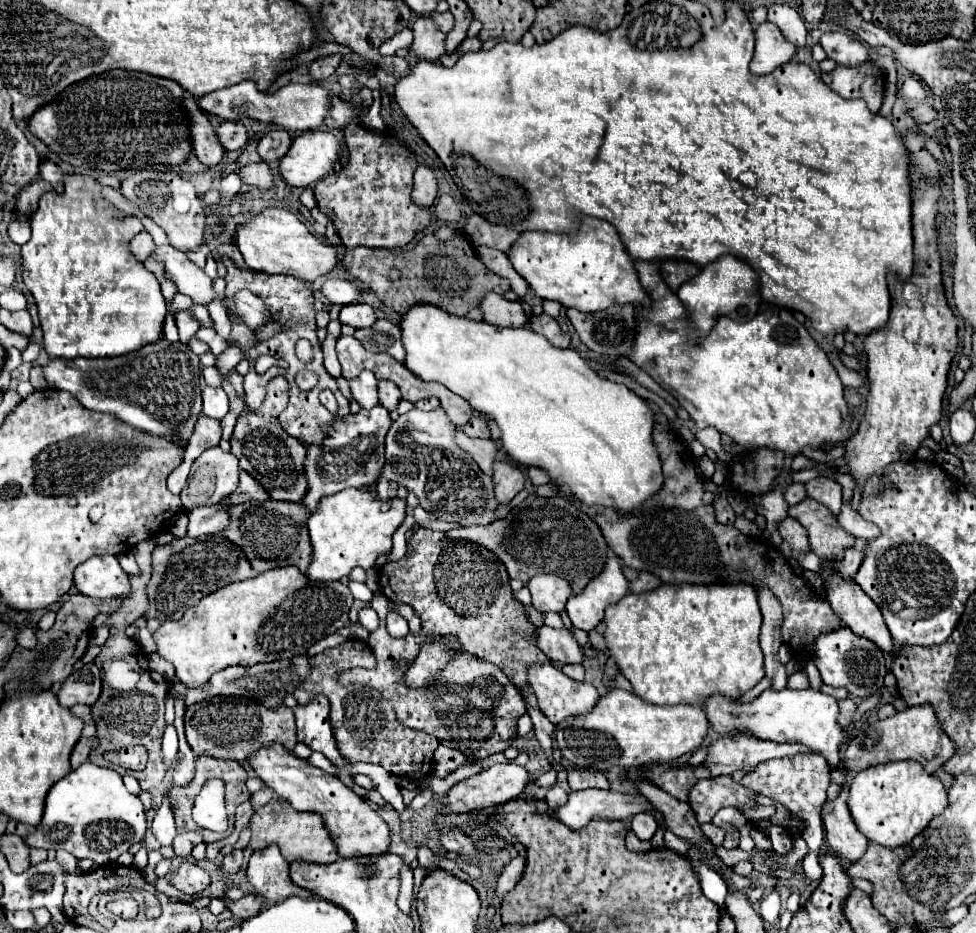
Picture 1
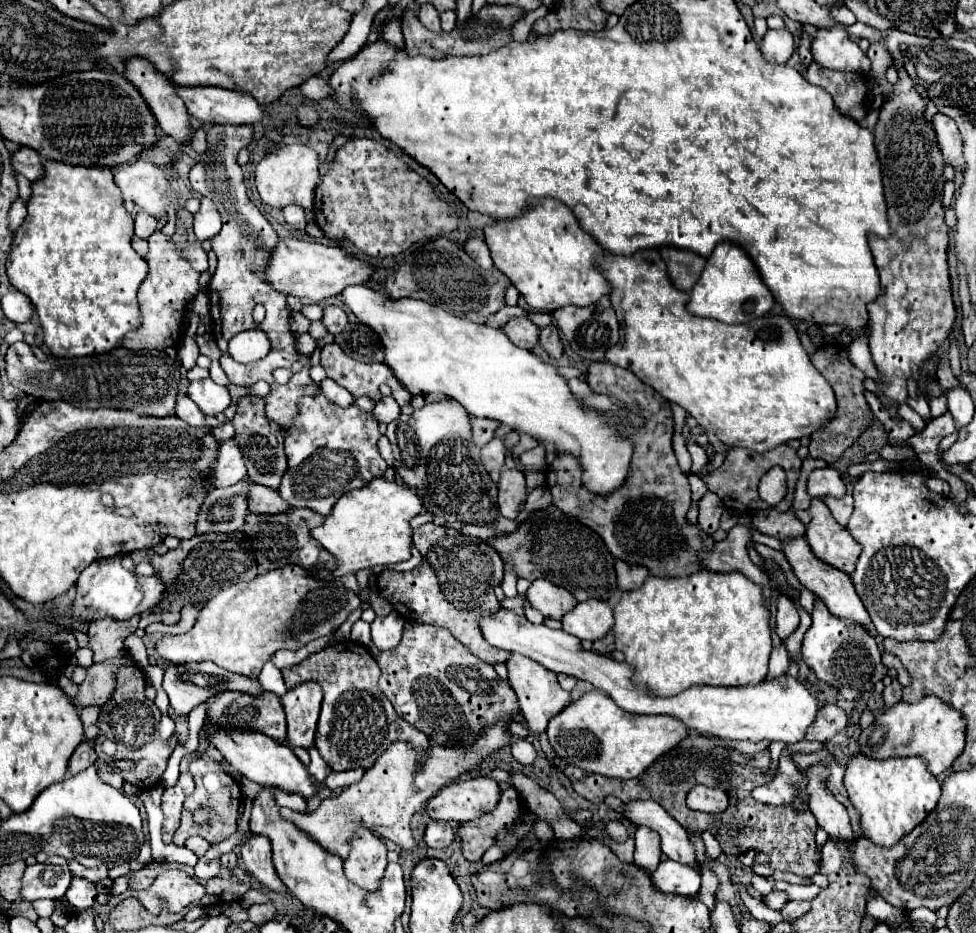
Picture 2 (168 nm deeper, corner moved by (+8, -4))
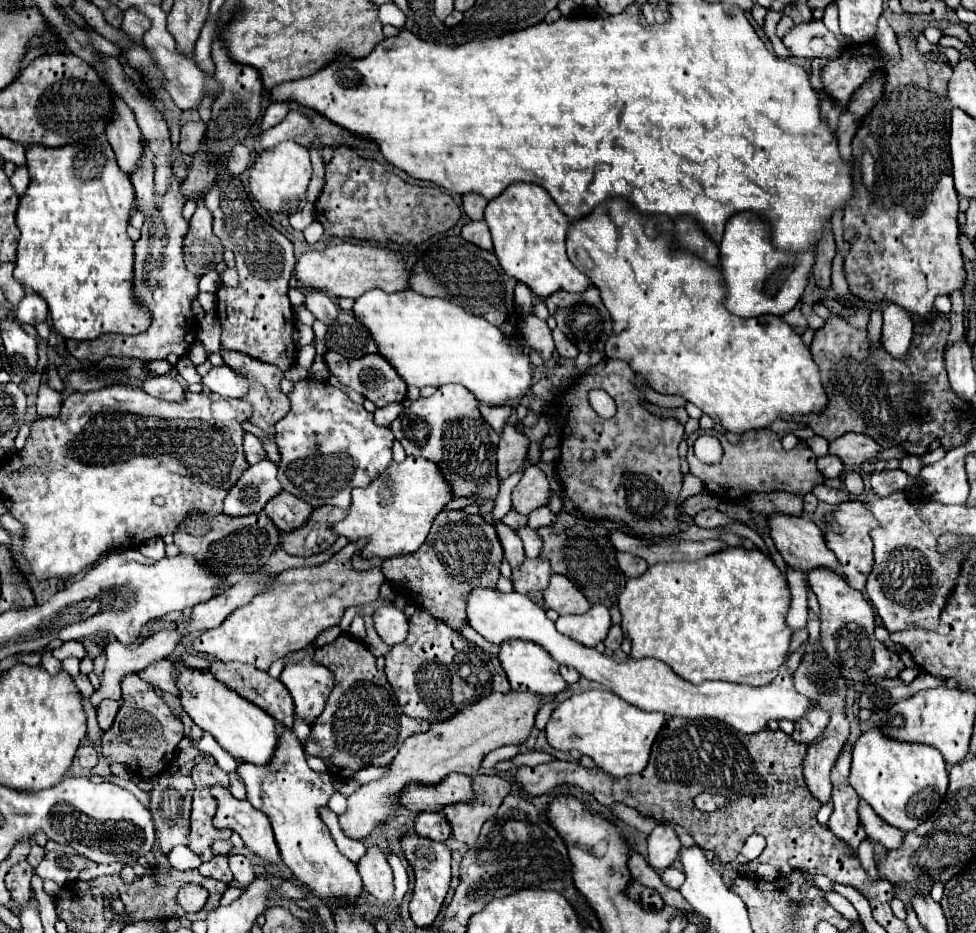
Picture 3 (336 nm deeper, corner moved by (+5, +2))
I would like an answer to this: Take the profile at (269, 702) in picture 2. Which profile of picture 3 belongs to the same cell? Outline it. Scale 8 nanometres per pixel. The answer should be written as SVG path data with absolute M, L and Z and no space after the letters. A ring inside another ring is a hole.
M214 660L210 664L210 672L214 674L216 680L226 684L230 690L240 694L244 700L260 706L264 712L274 716L274 720L278 724L282 724L284 728L292 728L292 722L294 722L294 702L292 702L292 696L290 696L288 688L284 688L284 684L280 680L268 676L268 672L260 672L260 670L252 668L252 666L236 664L236 662L218 662L218 660Z

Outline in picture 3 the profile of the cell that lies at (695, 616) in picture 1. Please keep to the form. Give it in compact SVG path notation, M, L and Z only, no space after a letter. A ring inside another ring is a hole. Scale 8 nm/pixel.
M726 548L724 552L716 552L712 556L706 556L704 560L696 562L696 564L656 564L650 566L648 572L644 576L638 578L630 578L626 582L624 592L618 596L618 608L622 616L621 628L625 638L632 642L632 658L658 658L662 662L666 662L680 678L684 678L690 684L702 684L704 680L724 680L724 682L740 682L740 684L748 684L748 686L760 686L766 684L768 680L772 680L772 676L776 674L776 668L784 662L784 656L788 652L790 646L790 636L792 632L788 630L784 618L786 612L790 608L790 590L786 584L786 578L782 576L782 572L778 570L778 566L772 562L772 558L768 558L766 554L762 554L760 550L746 550L746 548Z

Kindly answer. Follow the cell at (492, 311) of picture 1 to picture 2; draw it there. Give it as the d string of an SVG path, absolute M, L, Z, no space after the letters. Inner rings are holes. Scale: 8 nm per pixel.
M515 318L511 320L503 332L511 338L511 342L515 342L521 348L527 350L535 350L535 346L539 344L539 326L535 326L529 318Z

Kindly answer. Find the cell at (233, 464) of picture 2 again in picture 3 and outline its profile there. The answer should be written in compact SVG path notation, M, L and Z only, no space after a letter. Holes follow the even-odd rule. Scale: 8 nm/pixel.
M244 434L244 456L250 466L260 462L264 458L264 448L262 442L254 434Z

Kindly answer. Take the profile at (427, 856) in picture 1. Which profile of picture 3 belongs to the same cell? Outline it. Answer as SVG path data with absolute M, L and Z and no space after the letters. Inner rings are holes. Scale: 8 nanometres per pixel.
M494 692L492 696L484 696L484 700L472 704L472 708L458 712L452 716L452 720L446 720L444 724L432 724L424 734L408 736L394 760L386 766L386 774L374 782L360 786L352 796L348 796L348 808L344 814L340 814L342 832L352 840L364 840L370 836L374 828L386 824L396 816L400 806L398 794L410 782L436 786L452 772L476 776L486 754L500 746L522 744L530 736L534 716L538 712L538 700L540 696L532 696L530 692Z

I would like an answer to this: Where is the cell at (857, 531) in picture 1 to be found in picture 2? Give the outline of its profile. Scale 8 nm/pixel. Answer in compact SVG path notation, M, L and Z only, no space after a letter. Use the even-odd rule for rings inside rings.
M847 494L843 498L823 498L823 502L829 506L833 518L841 524L841 526L847 526L849 522L849 516L853 512L853 496Z

